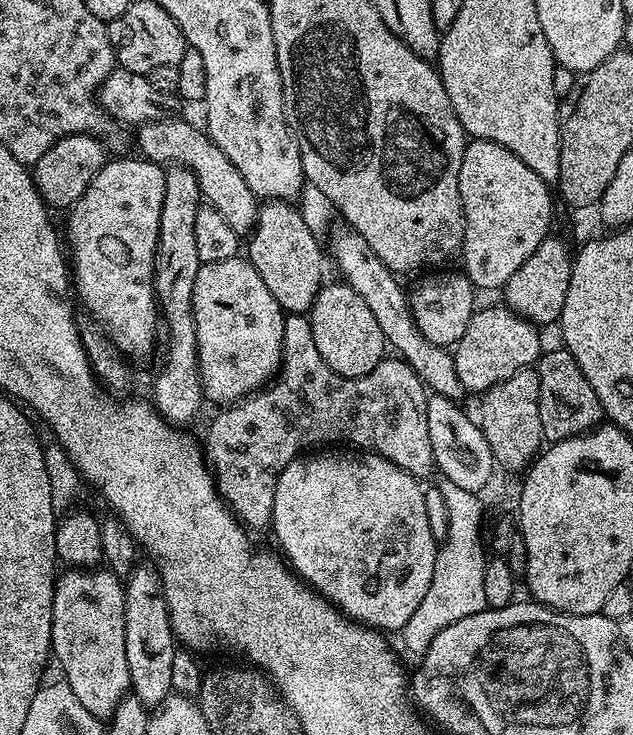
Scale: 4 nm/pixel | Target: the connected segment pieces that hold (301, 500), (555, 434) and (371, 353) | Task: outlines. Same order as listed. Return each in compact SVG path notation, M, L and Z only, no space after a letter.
M321 452L324 452L321 456L309 460L307 455L297 456L276 479L270 528L276 531L279 551L300 579L357 624L388 634L399 633L410 622L414 610L422 606L422 598L430 590L430 578L434 578L438 541L431 534L426 518L425 489L417 477L374 452Z
M557 346L553 352L545 351L535 370L540 375L540 413L545 441L569 440L571 436L591 432L605 419L598 394L594 394L590 382L586 382L586 374L582 374L567 348Z
M325 283L314 298L310 319L314 346L318 346L318 354L322 354L330 370L343 376L361 376L370 374L370 370L374 370L374 366L385 359L386 341L374 313L349 284Z

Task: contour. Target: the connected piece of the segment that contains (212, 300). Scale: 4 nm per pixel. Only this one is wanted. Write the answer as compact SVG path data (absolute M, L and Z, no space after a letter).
M237 254L222 262L201 264L198 278L194 278L192 314L196 331L197 370L200 372L200 387L216 406L227 406L242 396L264 387L280 370L280 355L284 353L284 309L274 302L274 294L266 290L258 270L243 255Z

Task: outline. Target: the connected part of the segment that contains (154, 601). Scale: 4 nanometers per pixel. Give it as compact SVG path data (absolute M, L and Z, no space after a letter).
M133 567L124 584L124 621L126 622L126 666L130 666L130 692L144 707L152 710L173 693L170 673L178 641L172 633L164 586L155 567Z

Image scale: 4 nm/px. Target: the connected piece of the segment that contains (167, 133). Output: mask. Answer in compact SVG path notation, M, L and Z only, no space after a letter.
M176 119L150 120L147 124L139 125L137 132L140 133L136 136L136 144L140 147L139 155L161 166L171 162L191 170L194 178L198 178L203 203L218 210L218 214L226 218L226 226L230 226L236 236L247 237L256 224L258 198L252 193L250 186L246 186L246 178L238 174L238 166L234 166L234 162L230 162L230 158L226 158L226 154L218 150L203 127L195 128L184 120Z

